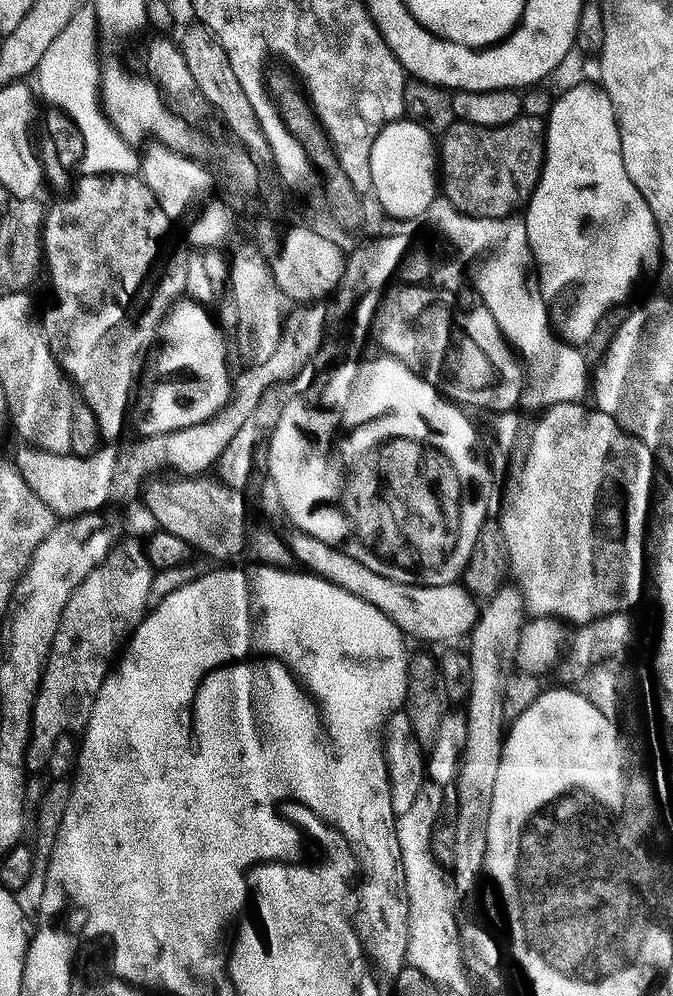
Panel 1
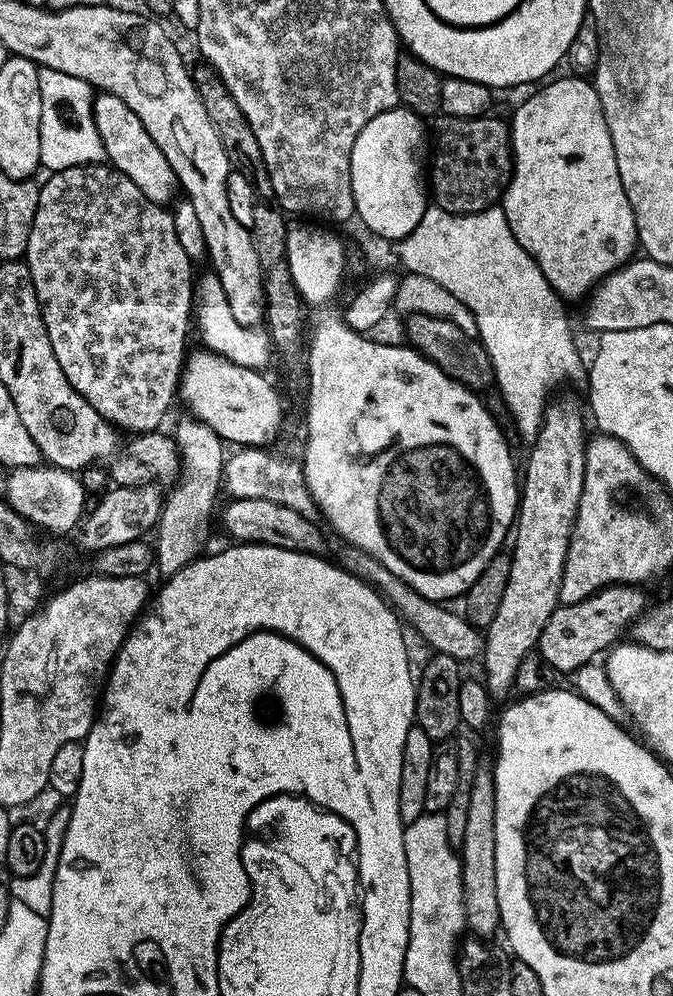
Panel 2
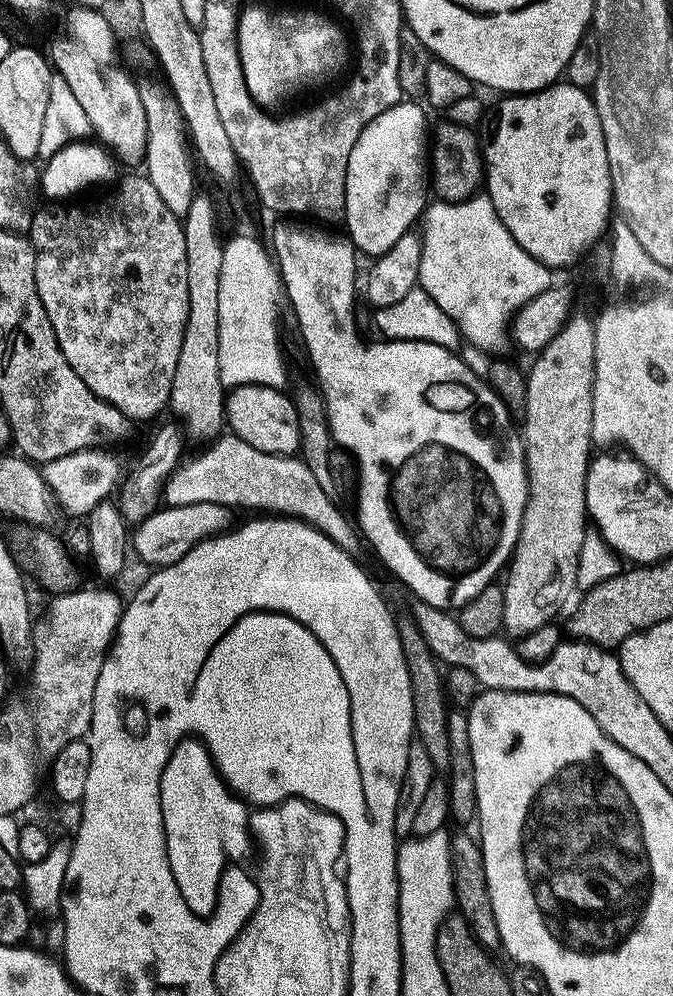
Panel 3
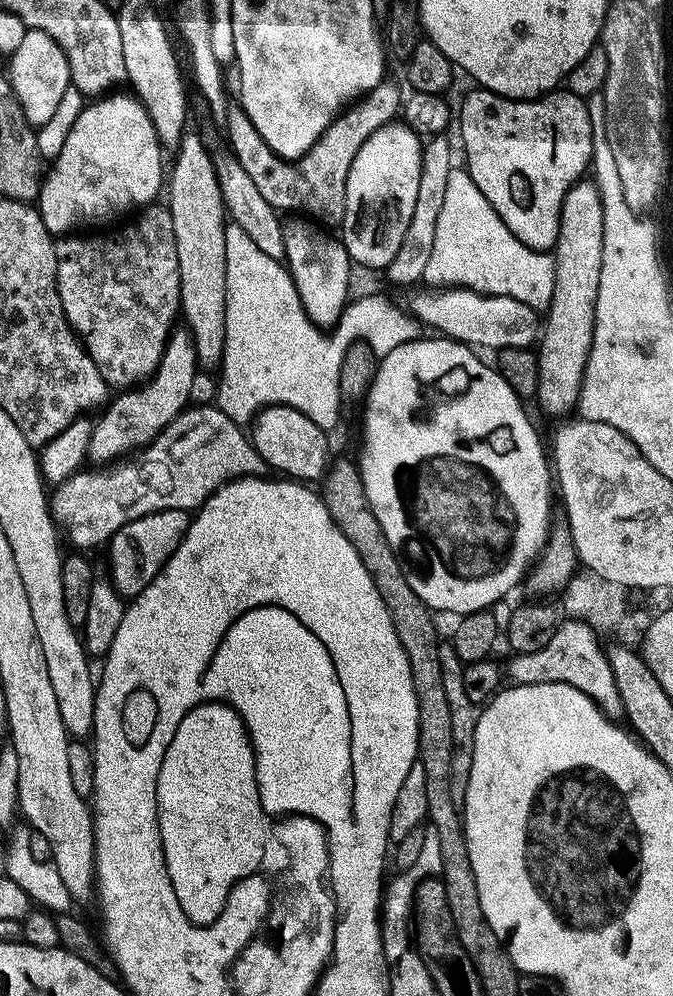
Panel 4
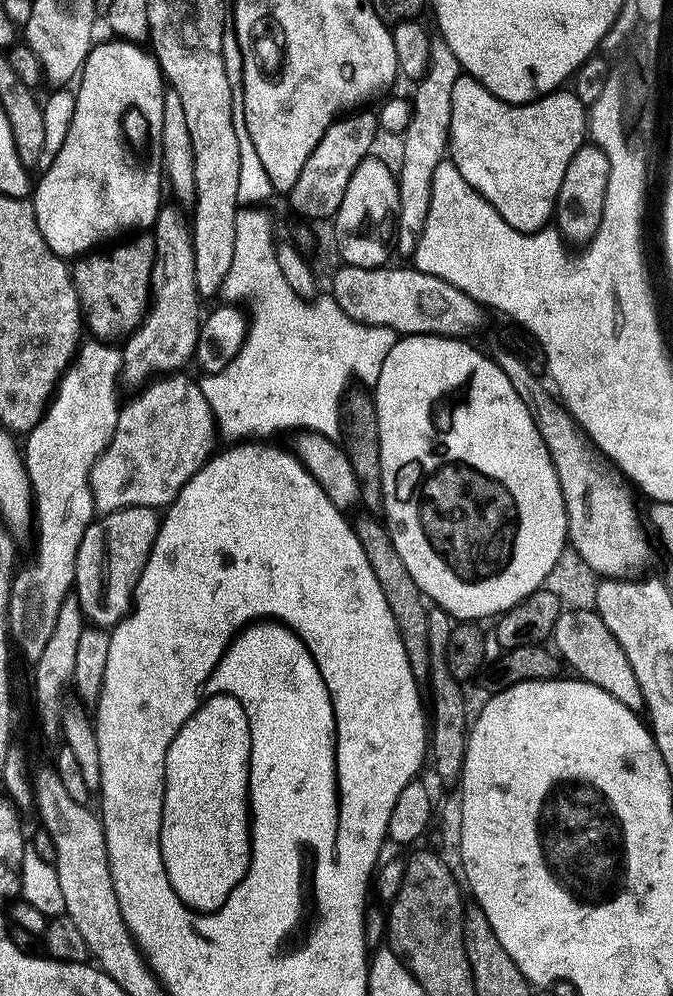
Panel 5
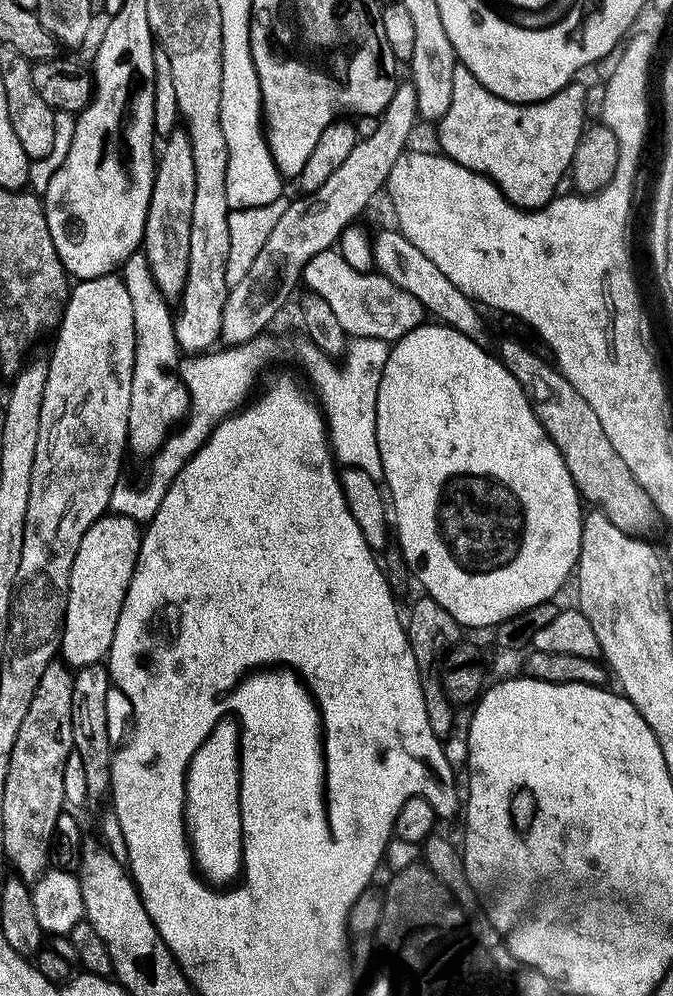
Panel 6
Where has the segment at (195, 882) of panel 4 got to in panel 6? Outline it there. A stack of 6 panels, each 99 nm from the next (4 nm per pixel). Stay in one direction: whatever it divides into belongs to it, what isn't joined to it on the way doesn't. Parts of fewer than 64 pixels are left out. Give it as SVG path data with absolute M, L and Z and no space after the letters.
M223 717L208 738L195 749L189 759L185 780L185 824L188 828L189 847L199 875L216 888L235 883L243 873L244 835L241 818L240 727L231 717Z

